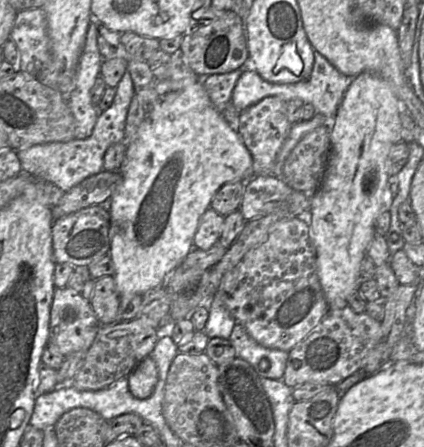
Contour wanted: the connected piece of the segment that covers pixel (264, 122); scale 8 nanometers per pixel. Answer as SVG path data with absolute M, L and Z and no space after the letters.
M269 96L239 113L238 133L253 159L253 176L270 175L276 156L289 135L292 124L288 121L286 102L277 96Z

